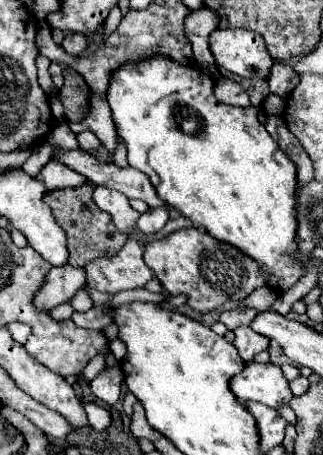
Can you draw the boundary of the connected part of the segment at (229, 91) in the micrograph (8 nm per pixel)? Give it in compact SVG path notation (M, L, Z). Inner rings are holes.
M226 77L216 81L214 93L216 93L216 99L224 101L226 105L234 105L234 107L250 107L252 105L246 91L242 89L242 85L232 79L226 79Z

